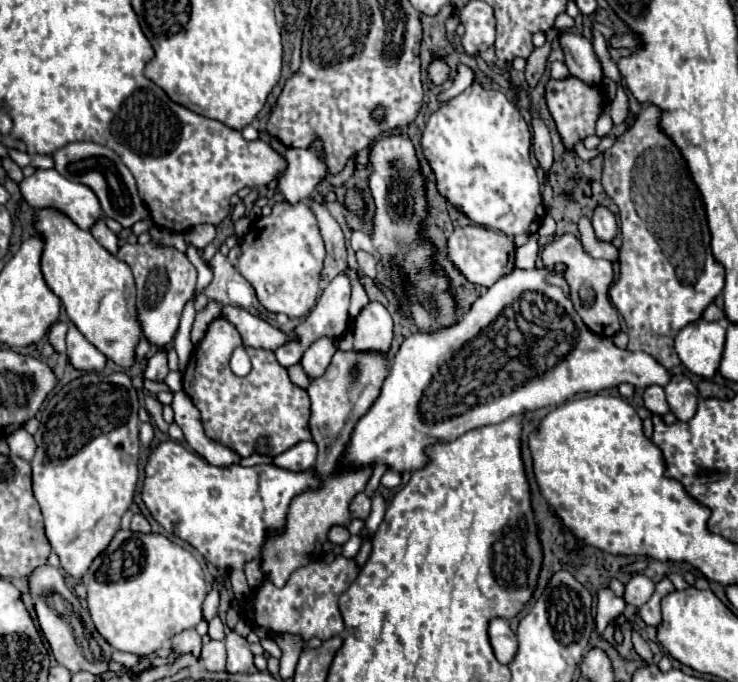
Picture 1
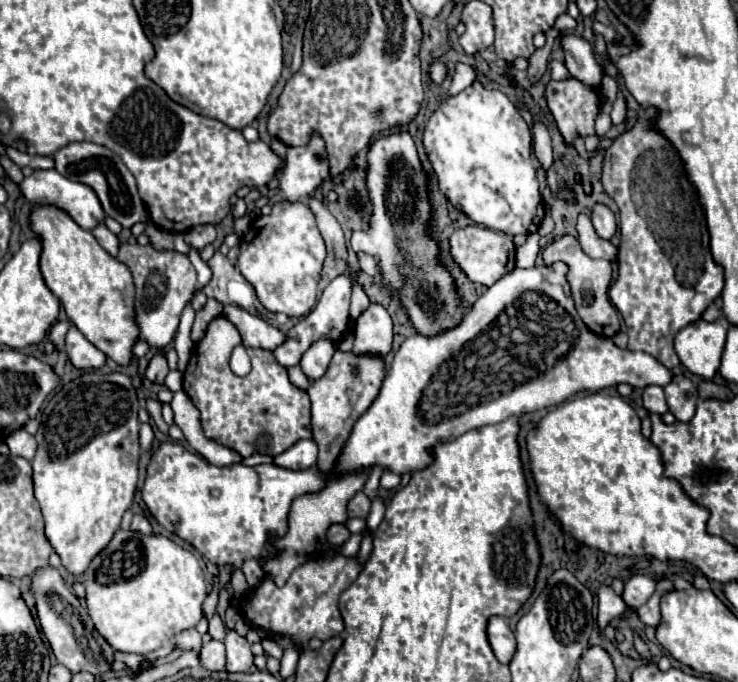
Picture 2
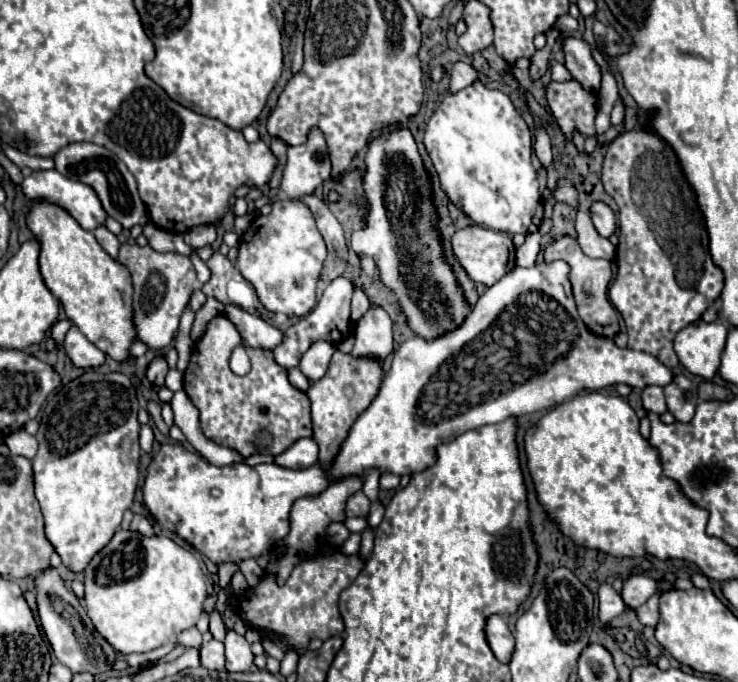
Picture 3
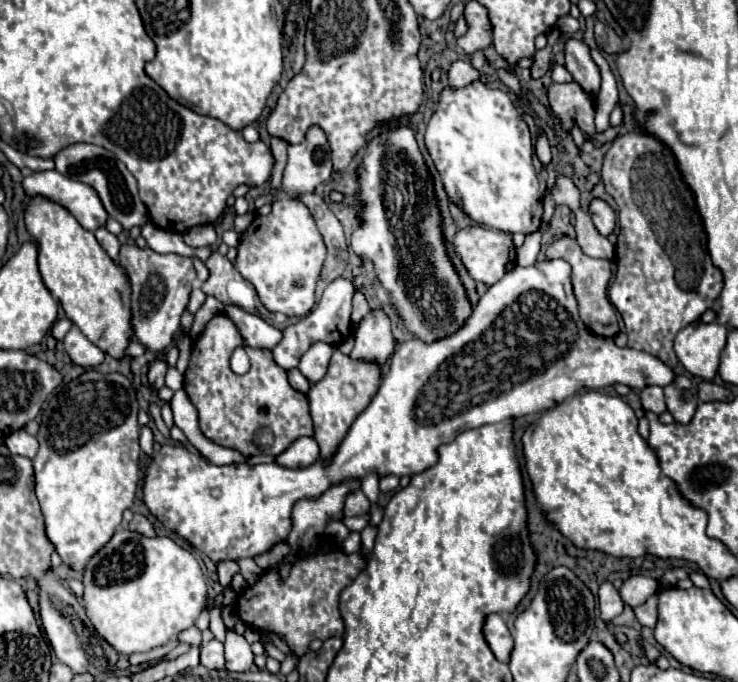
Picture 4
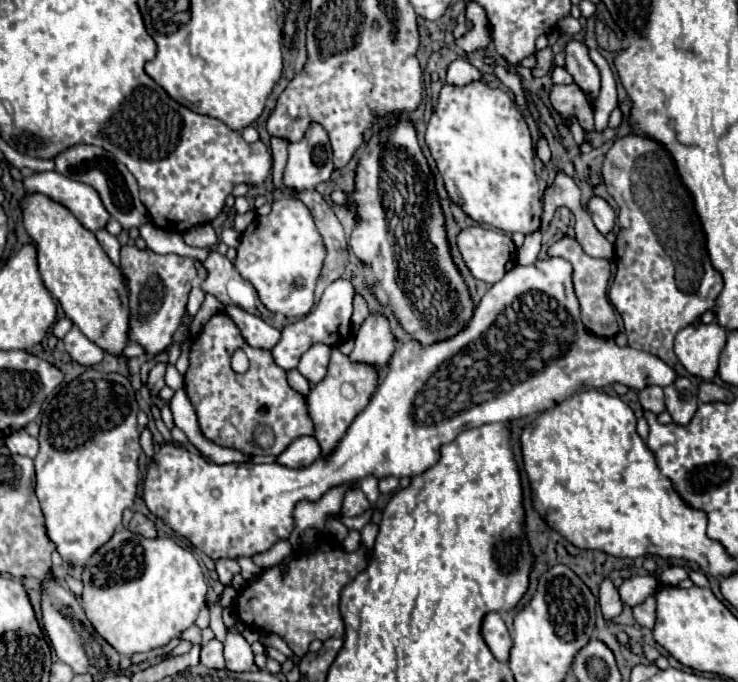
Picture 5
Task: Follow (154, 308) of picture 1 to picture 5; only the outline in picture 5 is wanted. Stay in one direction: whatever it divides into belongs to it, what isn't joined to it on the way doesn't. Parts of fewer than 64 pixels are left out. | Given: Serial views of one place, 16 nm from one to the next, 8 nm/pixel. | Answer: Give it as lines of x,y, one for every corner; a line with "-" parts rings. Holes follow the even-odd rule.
122,246
120,268
128,288
130,304
128,338
130,342
140,344
146,354
160,354
172,344
172,334
184,316
188,292
198,276
194,260
178,254
156,254
152,250
142,252
136,246

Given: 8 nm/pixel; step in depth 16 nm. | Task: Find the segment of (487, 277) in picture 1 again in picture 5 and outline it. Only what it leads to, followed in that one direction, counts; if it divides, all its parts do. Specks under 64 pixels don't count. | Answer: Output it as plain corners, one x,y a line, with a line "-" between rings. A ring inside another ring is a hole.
472,226
458,234
458,248
474,278
494,284
516,264
516,246
506,232

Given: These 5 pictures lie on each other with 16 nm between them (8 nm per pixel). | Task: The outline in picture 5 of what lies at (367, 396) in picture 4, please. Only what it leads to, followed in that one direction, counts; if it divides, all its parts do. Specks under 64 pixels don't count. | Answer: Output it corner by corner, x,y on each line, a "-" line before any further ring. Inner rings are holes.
338,348
332,350
330,356
330,364
328,364
328,374
326,380
330,380
330,384
322,382
312,386
310,394
308,394
308,414
314,422
314,436
322,442
330,446
322,446
322,454
330,454
334,450
334,446
338,444
338,440
344,436
348,424
356,418
356,414
368,404
376,382
378,382
378,372
372,366
366,364
356,364
352,362
348,356
344,356

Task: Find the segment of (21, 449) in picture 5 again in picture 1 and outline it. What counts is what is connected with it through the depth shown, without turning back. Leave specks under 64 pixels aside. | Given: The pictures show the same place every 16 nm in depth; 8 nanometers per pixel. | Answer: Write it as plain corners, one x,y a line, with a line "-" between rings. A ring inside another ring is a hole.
24,428
12,432
8,438
6,438
12,454
24,458
24,460
32,460
32,456
36,454
36,442
34,442
34,436
28,434

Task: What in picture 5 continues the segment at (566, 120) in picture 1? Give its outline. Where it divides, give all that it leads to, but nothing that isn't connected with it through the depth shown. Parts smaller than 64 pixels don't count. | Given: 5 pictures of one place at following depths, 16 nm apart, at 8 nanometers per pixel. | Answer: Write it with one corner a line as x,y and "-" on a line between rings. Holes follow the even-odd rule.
576,84
568,86
552,86
550,100
554,110
558,110
564,118
570,118
572,114
578,116
578,122
586,132
594,130
594,118
592,118
592,104
586,100
582,90

